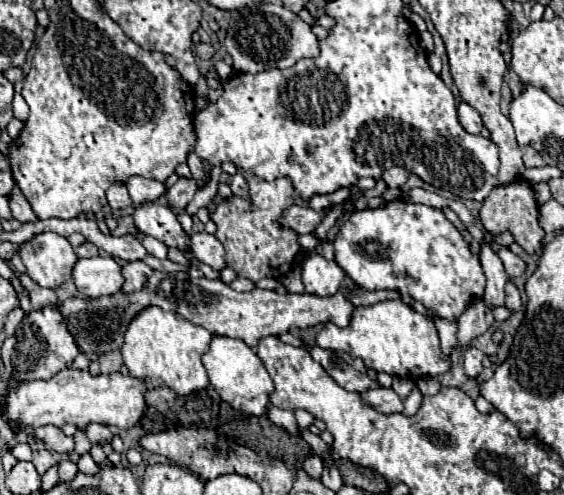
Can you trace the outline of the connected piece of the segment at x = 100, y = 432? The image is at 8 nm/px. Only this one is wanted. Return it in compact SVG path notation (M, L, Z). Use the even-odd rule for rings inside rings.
M91 423L87 429L87 437L91 443L99 443L99 445L105 445L105 443L111 443L113 439L113 433L107 425L99 425L99 423Z

